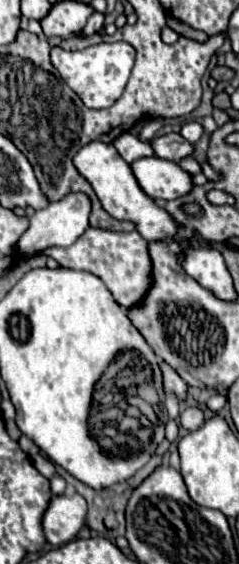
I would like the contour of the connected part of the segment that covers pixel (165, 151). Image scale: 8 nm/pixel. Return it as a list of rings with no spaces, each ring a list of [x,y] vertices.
[[[167,133],[161,137],[155,137],[149,141],[151,147],[155,149],[155,155],[161,159],[169,159],[169,161],[177,161],[181,157],[191,155],[191,143],[187,143],[179,133]]]

